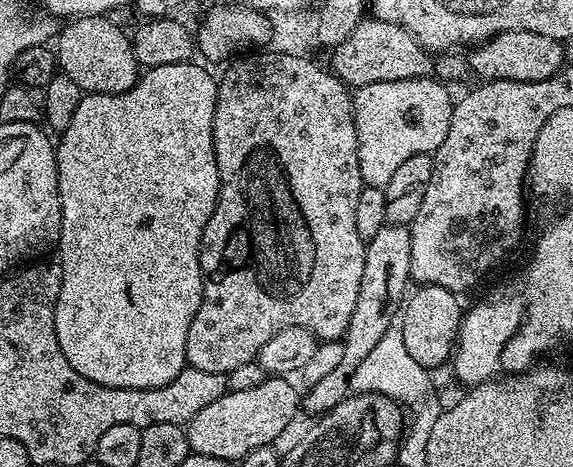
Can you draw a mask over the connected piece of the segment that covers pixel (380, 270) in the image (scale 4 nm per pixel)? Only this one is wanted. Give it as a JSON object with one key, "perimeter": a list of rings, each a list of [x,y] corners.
{"perimeter":[[[385,223],[382,231],[378,231],[378,235],[374,235],[374,239],[366,242],[362,282],[357,302],[354,305],[354,312],[342,339],[342,360],[334,371],[330,371],[325,378],[309,386],[308,397],[306,393],[304,407],[305,410],[308,409],[312,412],[312,415],[326,414],[338,403],[344,401],[351,390],[349,379],[354,375],[355,368],[362,363],[362,359],[366,359],[367,355],[370,355],[371,348],[382,339],[388,328],[391,328],[394,307],[396,303],[398,305],[405,298],[406,283],[409,284],[410,281],[408,264],[410,263],[411,234],[412,230],[407,225]]]}

